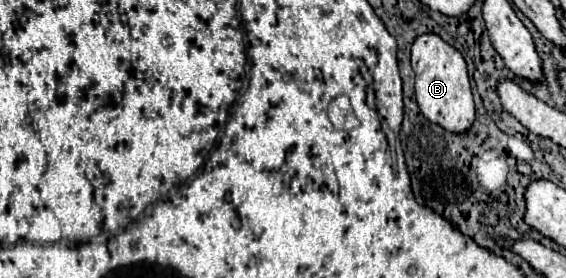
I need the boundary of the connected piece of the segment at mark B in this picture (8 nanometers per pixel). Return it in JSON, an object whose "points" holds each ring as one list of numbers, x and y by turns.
{"points":[[424,33,414,39,410,61,416,73,416,101,420,105,422,115,426,119,432,119,432,123,440,123,440,127,444,127,446,131,452,133,468,131,474,123,476,109,472,101,468,65,462,53,456,47,448,45,436,33]]}

